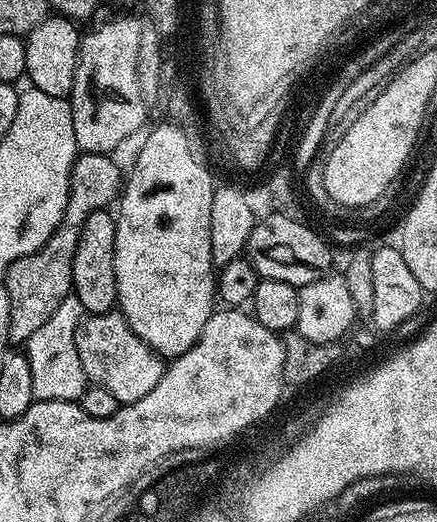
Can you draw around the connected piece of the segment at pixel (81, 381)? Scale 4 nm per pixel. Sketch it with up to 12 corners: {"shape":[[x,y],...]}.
{"shape":[[74,293],[25,344],[36,400],[76,402],[89,386]]}

